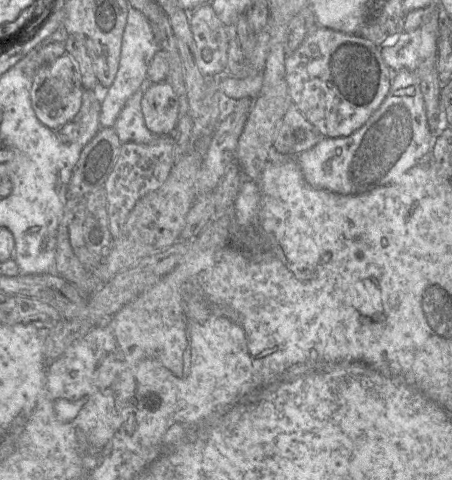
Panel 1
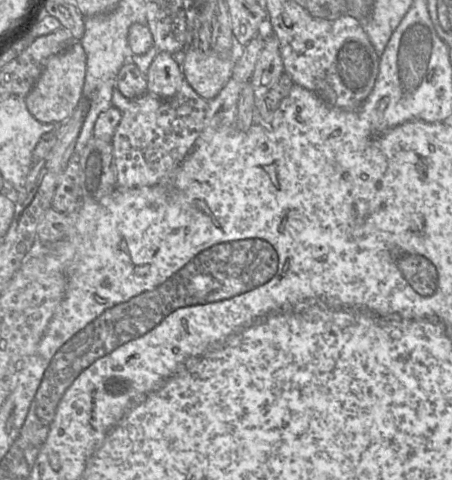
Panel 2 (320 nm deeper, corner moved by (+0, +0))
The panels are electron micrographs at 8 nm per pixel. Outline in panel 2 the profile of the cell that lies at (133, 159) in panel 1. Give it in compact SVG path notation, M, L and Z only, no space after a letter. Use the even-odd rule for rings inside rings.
M185 79L171 99L163 100L146 92L131 100L128 108L122 112L122 118L112 138L117 187L130 189L153 186L176 170L195 146L204 126L207 105L208 101L201 98Z

